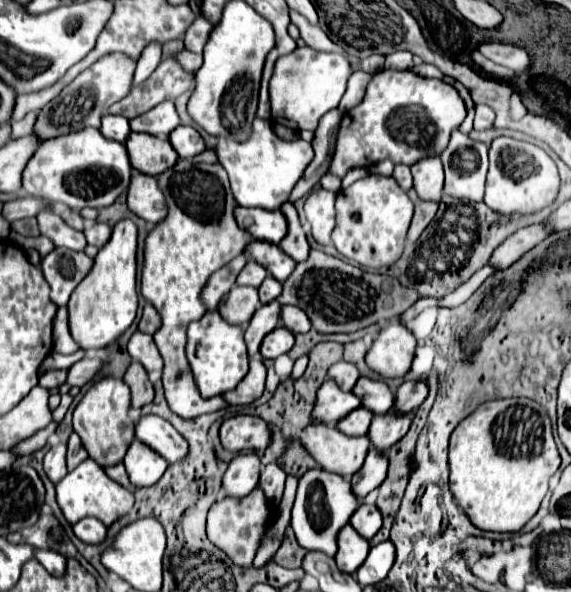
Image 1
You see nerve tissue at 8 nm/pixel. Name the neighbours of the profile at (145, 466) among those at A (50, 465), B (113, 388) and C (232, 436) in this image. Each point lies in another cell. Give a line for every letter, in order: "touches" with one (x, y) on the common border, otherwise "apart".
A: apart
B: touches (127, 449)
C: apart

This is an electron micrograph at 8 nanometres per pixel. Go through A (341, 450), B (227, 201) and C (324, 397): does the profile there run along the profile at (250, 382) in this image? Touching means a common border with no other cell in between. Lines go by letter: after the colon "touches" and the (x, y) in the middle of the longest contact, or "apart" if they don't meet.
A: apart
B: touches (224, 400)
C: apart

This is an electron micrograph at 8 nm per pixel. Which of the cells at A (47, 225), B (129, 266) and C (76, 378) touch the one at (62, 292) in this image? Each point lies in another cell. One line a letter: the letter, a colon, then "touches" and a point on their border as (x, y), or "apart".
A: touches (68, 248)
B: touches (80, 282)
C: apart

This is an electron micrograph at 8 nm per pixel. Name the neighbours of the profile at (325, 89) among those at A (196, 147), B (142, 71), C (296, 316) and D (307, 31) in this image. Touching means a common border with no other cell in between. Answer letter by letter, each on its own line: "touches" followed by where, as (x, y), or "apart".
A: apart
B: apart
C: apart
D: touches (324, 51)

